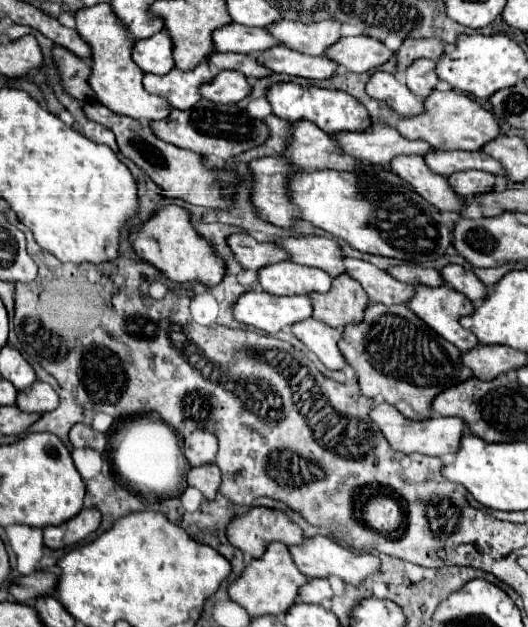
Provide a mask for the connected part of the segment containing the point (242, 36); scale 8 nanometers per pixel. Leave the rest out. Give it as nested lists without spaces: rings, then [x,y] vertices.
[[[225,25],[225,29],[217,29],[213,33],[215,39],[215,49],[225,53],[225,51],[235,51],[235,53],[263,53],[271,47],[281,45],[267,29],[245,29],[243,25]]]

